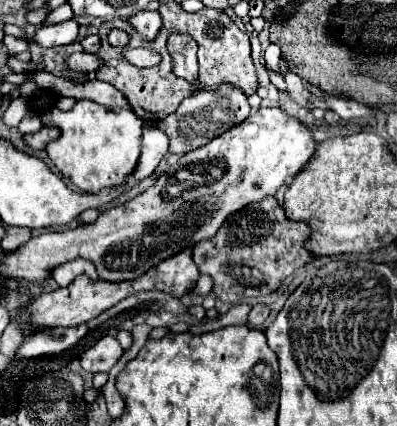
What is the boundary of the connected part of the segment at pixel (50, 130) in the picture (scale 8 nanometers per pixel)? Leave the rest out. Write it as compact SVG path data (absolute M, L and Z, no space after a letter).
M43 126L39 132L23 136L25 144L31 146L33 150L43 150L51 140L55 140L59 136L59 130L55 126Z

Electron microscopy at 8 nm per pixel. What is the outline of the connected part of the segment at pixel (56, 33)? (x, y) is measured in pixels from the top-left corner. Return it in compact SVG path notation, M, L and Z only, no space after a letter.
M65 20L59 24L49 24L37 30L35 40L39 42L39 46L61 46L61 44L73 44L77 40L79 34L79 24L77 20Z

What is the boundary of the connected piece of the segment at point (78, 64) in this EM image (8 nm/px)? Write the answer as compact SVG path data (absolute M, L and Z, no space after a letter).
M75 52L67 60L67 66L71 72L87 72L87 74L99 70L101 64L103 60L97 54L87 54L87 52Z

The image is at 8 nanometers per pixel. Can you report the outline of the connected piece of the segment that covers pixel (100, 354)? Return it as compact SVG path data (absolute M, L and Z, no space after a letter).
M103 336L95 346L91 346L81 356L81 366L87 372L109 372L119 358L123 356L121 344L115 340L115 336Z

